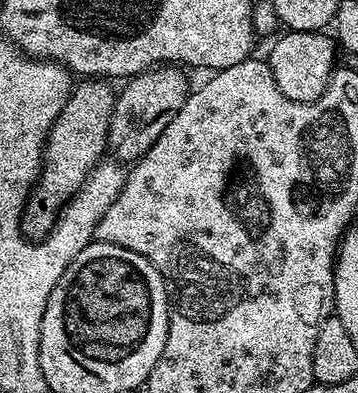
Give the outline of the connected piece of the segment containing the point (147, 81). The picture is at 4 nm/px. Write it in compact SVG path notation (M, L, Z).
M162 63L157 67L145 69L143 73L135 73L123 84L126 85L123 89L117 90L106 143L112 153L114 149L113 156L119 162L137 161L153 147L156 139L160 139L160 131L164 131L164 127L172 123L192 89L192 85L186 82L181 71L183 72L177 64Z

